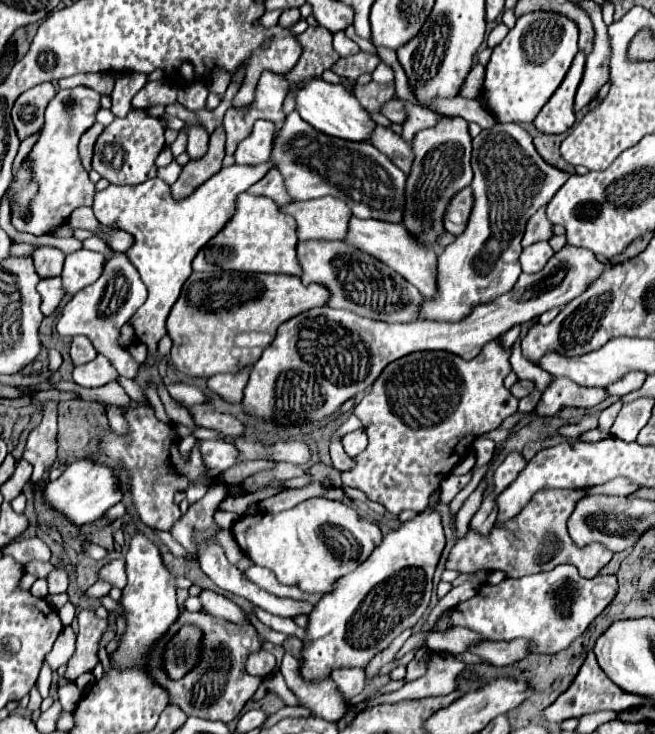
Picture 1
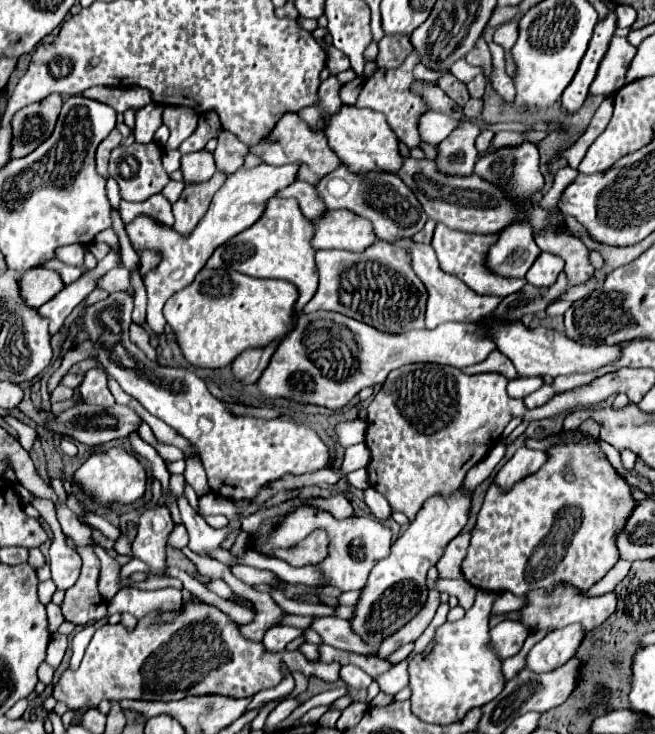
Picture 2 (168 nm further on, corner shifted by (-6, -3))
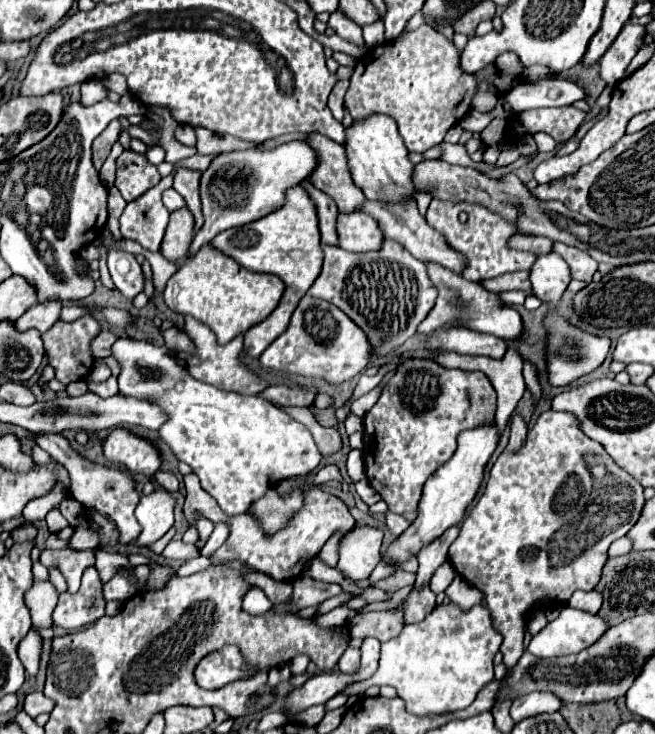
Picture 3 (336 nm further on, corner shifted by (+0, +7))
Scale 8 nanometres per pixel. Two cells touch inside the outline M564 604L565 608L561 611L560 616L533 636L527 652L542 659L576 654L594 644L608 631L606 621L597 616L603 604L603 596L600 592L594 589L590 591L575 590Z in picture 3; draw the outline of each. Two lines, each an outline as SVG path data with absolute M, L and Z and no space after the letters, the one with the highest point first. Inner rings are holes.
M594 589L590 591L575 590L564 604L587 614L597 615L603 604L603 596Z
M568 605L545 627L533 636L527 647L527 652L542 659L581 652L608 631L603 618Z

